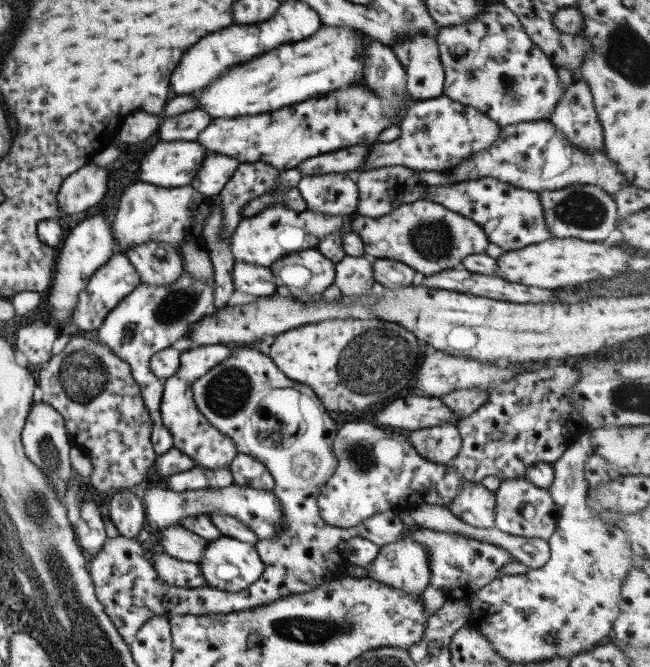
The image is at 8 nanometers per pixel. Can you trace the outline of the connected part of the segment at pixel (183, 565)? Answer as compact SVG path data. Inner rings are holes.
M158 551L152 558L152 568L167 584L180 588L207 587L199 563L184 562Z

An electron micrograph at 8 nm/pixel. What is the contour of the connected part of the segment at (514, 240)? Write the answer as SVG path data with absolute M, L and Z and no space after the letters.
M496 178L467 180L446 186L424 185L424 199L434 201L452 212L460 213L477 222L489 238L489 242L505 251L520 250L530 244L538 244L552 238L544 219L544 207L537 192L506 184Z

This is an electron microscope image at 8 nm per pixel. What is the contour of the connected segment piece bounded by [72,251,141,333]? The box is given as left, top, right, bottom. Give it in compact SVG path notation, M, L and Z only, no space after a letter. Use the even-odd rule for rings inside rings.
M113 253L100 268L88 279L86 287L78 293L78 305L72 313L72 323L76 331L82 333L100 328L102 322L113 308L122 302L138 285L141 276L125 253Z

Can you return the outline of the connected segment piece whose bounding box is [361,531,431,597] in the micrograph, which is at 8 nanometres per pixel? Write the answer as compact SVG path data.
M408 531L399 542L380 547L379 554L374 558L374 562L370 566L364 566L361 569L363 569L364 578L378 580L391 588L420 597L429 586L431 578L429 566L429 552L422 544L413 540L410 531Z

